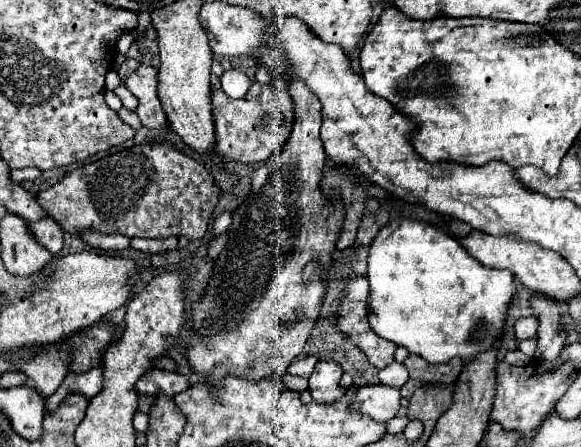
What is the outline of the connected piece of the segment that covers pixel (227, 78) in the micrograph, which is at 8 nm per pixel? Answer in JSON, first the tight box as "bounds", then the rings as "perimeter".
{"bounds":[221,69,251,99],"perimeter":[[[229,69],[221,75],[221,87],[233,99],[241,99],[247,93],[249,85],[251,85],[251,81],[239,69]]]}

